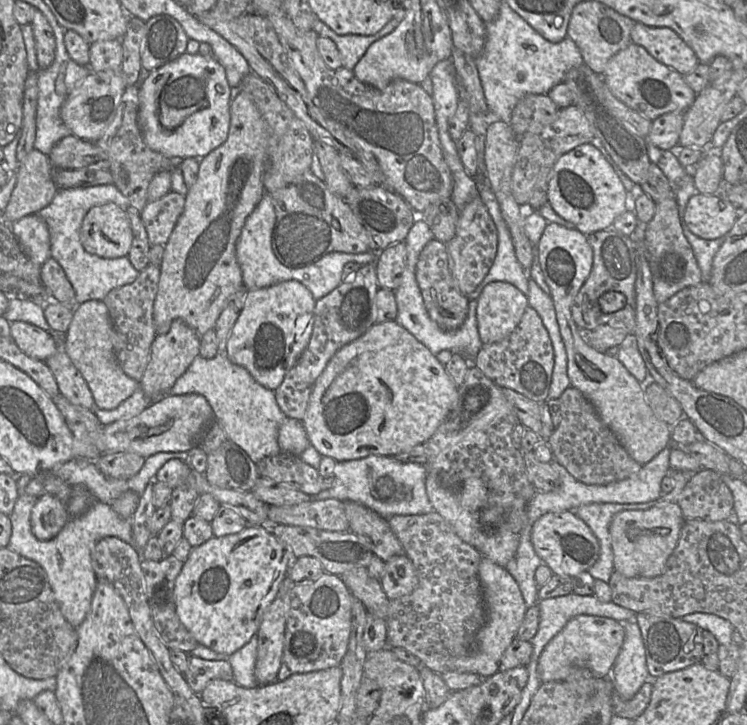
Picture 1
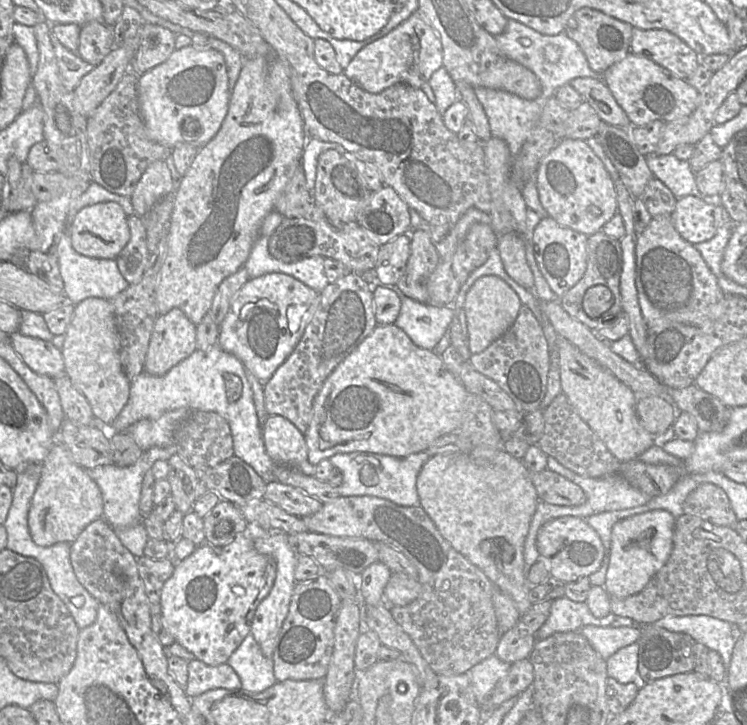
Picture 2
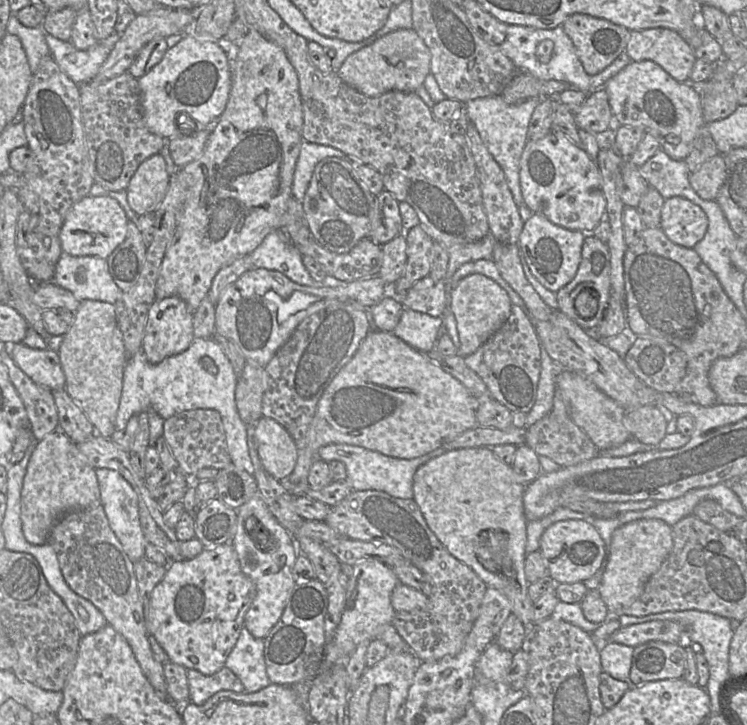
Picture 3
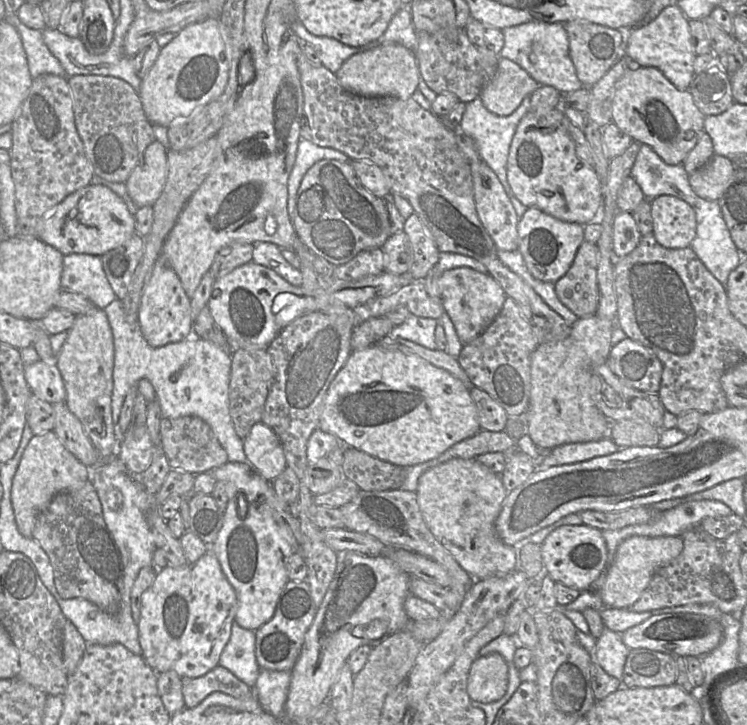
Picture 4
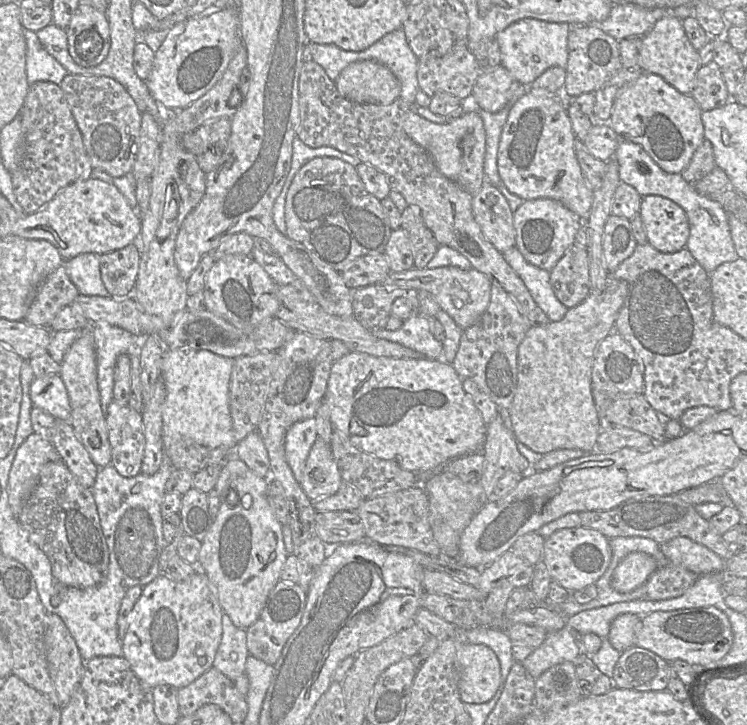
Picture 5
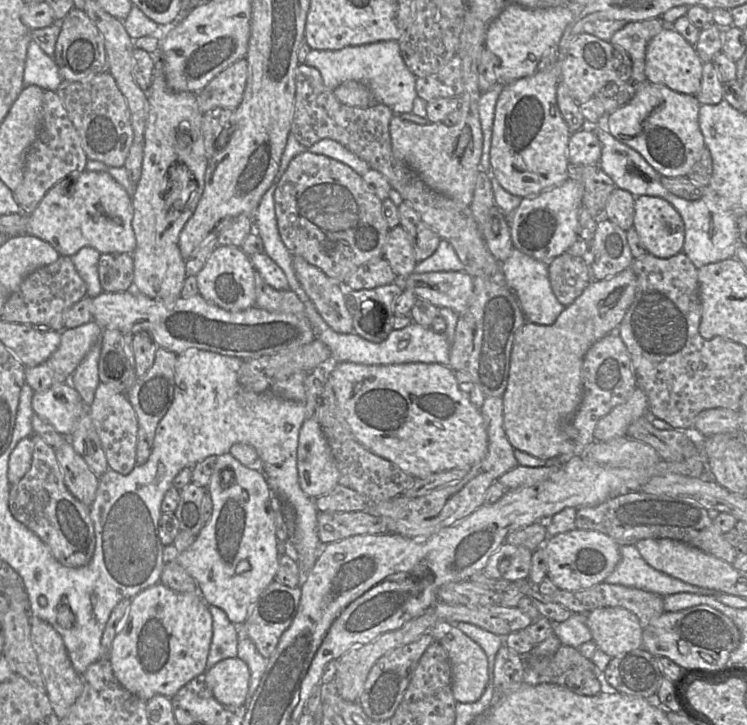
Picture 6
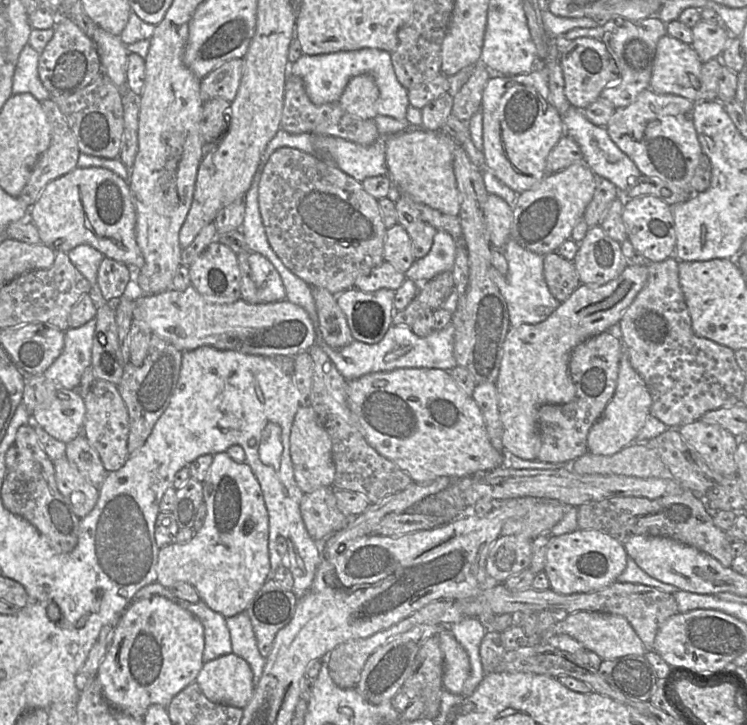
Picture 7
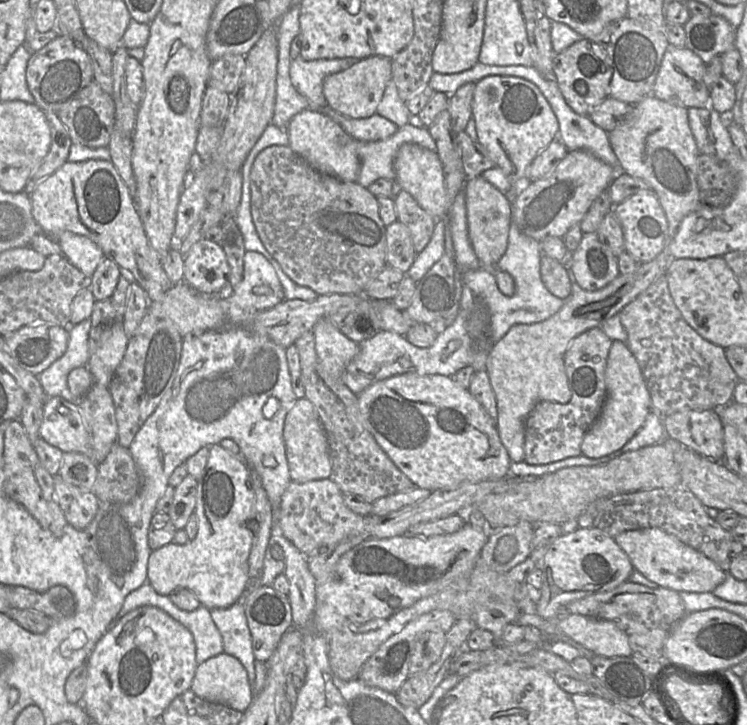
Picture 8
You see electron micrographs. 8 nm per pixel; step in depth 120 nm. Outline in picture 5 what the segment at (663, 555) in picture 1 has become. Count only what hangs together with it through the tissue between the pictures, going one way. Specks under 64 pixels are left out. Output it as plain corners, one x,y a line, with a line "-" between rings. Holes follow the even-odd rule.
631,552
615,568
611,586
618,592
630,592
642,586
658,568
657,561
644,552

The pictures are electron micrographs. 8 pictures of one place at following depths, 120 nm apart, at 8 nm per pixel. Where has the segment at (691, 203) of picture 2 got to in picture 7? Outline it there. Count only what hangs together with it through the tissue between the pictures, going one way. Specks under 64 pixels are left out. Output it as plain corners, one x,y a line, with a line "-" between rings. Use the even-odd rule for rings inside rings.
651,195
626,199
622,219
627,230
627,239
648,262
660,262
674,257
676,232
672,206

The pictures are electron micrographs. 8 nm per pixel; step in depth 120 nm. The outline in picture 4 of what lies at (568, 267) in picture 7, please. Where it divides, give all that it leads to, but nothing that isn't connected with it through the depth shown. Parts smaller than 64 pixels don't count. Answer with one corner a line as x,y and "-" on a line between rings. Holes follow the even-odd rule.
584,240
569,270
554,283
558,299
578,318
589,317
597,312
598,261
597,245

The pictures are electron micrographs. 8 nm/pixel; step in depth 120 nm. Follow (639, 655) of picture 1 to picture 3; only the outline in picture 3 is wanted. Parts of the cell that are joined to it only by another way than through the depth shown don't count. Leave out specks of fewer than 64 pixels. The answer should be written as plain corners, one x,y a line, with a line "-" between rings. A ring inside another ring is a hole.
608,641
600,650
602,671
613,678
627,682
629,688
636,685
629,678
634,647

